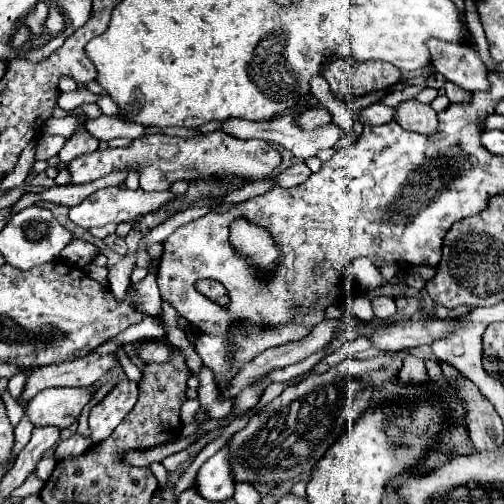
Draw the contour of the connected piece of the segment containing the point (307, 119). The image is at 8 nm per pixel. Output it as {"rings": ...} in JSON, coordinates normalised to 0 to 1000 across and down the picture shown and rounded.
{"rings":[[[617,214],[617,218],[605,218],[597,226],[585,230],[585,246],[605,254],[605,258],[621,258],[629,250],[641,250],[657,242],[657,226],[649,218],[629,218],[629,214]]]}

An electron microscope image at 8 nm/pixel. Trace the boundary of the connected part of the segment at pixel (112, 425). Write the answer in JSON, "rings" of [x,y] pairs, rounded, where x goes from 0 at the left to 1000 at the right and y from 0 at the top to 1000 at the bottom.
{"rings":[[[248,750],[188,810],[181,810],[177,853],[185,881],[204,877],[212,865],[220,865],[220,857],[244,837],[244,829],[268,806],[272,786],[276,786],[272,758]]]}

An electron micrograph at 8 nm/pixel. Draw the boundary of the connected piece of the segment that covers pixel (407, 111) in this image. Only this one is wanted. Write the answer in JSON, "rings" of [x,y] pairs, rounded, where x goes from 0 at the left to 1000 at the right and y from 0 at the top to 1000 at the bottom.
{"rings":[[[808,198],[788,210],[784,242],[804,258],[823,258],[831,266],[863,266],[871,250],[871,234],[855,210],[831,206],[827,198]]]}

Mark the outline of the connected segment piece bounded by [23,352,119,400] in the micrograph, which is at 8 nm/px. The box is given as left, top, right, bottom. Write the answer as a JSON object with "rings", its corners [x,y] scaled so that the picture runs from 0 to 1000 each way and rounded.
{"rings":[[[185,698],[165,710],[69,730],[50,762],[46,790],[62,794],[73,778],[105,766],[177,766],[228,726],[236,726],[236,706],[228,698],[220,702]]]}

